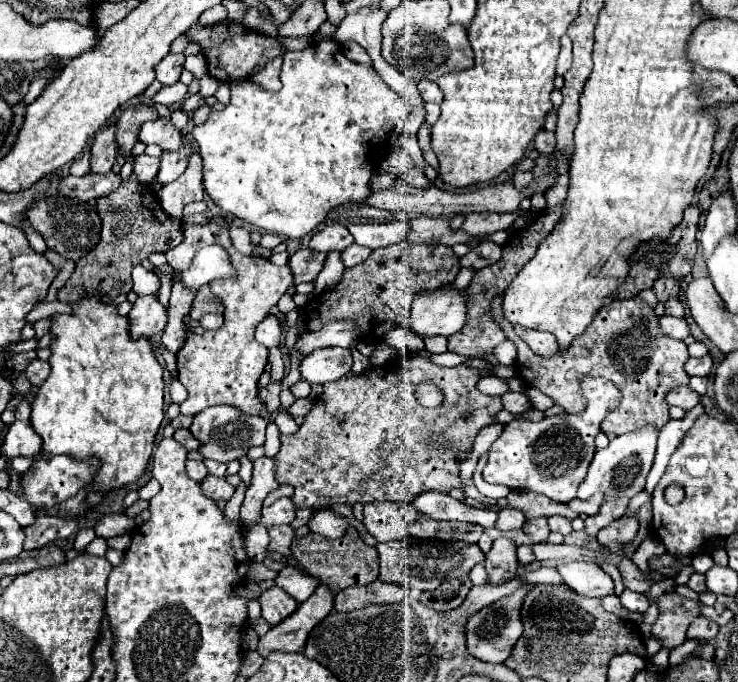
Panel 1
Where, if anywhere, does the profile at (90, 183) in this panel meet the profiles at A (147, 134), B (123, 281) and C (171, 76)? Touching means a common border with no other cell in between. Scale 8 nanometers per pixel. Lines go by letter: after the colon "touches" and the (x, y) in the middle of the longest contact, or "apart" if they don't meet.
A: apart
B: touches (110, 192)
C: apart

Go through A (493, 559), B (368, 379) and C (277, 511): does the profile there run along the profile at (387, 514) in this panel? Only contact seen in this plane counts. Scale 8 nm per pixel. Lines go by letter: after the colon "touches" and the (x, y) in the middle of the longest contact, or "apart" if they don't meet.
A: apart
B: touches (388, 500)
C: apart

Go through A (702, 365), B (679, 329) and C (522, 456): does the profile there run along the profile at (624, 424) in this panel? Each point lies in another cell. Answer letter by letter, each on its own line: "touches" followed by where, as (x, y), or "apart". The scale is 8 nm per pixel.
A: touches (685, 369)
B: touches (666, 334)
C: touches (582, 393)

